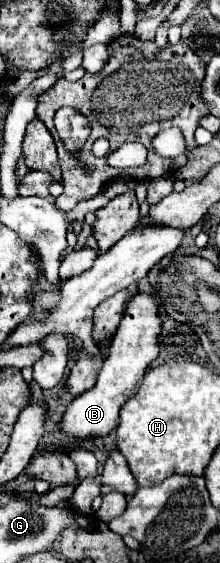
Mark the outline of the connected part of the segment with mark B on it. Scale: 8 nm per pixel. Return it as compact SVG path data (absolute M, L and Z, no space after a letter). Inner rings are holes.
M137 292L129 300L125 316L121 320L121 326L119 326L115 338L111 340L109 354L103 362L97 384L67 406L67 412L61 422L61 430L65 434L81 440L81 438L89 438L89 436L105 436L117 426L119 410L121 410L123 402L127 398L131 398L131 394L135 394L135 390L139 388L139 382L143 382L145 370L159 356L157 338L161 334L161 326L163 326L163 320L159 318L159 306L157 306L155 296Z

